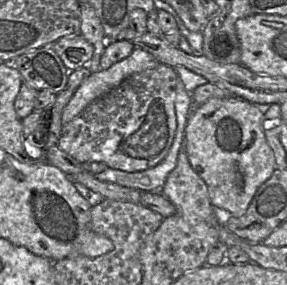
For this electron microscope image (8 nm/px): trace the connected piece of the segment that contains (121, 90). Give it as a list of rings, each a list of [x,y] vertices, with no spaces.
[[[164,63],[132,74],[63,125],[57,145],[83,164],[104,162],[109,168],[126,172],[155,167],[167,156],[174,141],[178,78],[175,68]]]

